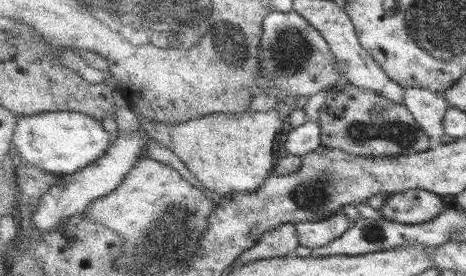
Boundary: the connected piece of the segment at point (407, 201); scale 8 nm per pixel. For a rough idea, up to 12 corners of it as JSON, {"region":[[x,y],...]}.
{"region":[[434,191],[390,196],[382,218],[408,225],[433,222],[447,209]]}

